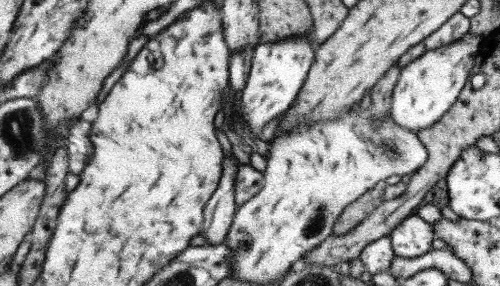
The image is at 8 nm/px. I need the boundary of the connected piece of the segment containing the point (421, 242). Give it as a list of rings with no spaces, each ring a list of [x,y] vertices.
[[[412,214],[401,220],[387,235],[393,254],[400,258],[416,258],[428,252],[435,239],[433,226]]]

